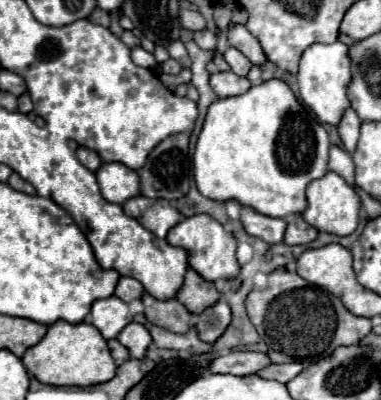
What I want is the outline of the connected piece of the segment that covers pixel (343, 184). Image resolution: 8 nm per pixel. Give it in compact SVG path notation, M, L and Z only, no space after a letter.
M329 171L325 177L311 181L307 187L307 201L309 201L309 207L305 209L303 219L317 231L325 231L333 235L351 235L357 229L361 199L357 191L337 173Z

